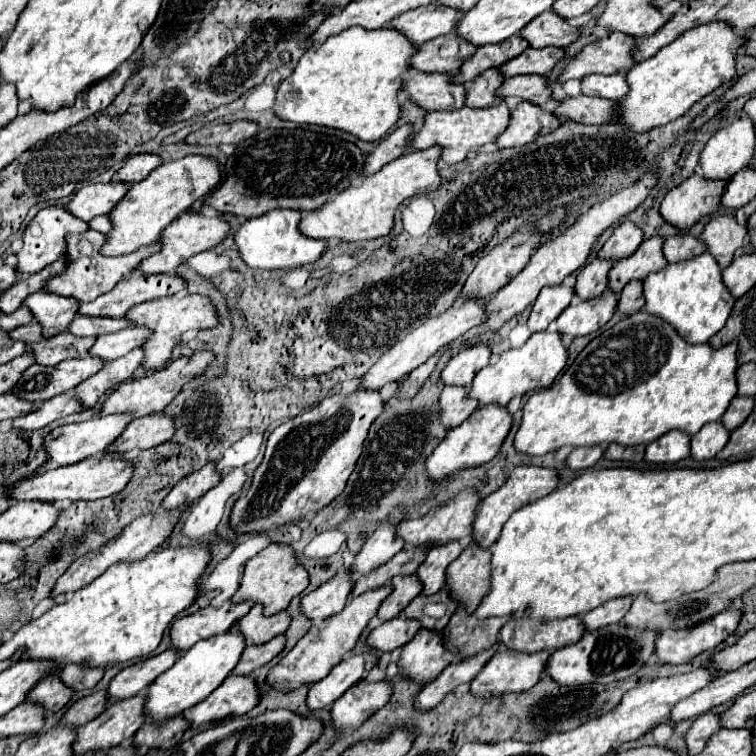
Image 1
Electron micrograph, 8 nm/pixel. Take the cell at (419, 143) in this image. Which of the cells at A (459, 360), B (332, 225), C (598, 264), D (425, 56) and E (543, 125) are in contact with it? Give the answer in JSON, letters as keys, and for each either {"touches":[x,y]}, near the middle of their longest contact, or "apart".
{"A":"apart","B":{"touches":[430,147]},"C":"apart","D":"apart","E":{"touches":[503,128]}}

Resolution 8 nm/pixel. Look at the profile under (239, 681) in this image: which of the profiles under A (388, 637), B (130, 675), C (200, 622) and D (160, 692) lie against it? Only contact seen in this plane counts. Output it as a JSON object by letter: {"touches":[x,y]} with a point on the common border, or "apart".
{"A":"apart","B":"apart","C":"apart","D":{"touches":[209,694]}}

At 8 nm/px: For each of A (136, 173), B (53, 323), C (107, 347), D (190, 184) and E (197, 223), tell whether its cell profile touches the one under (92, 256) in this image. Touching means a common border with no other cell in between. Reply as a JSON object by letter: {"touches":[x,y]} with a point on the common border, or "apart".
{"A":"apart","B":{"touches":[60,295]},"C":"apart","D":{"touches":[121,254]},"E":{"touches":[147,256]}}

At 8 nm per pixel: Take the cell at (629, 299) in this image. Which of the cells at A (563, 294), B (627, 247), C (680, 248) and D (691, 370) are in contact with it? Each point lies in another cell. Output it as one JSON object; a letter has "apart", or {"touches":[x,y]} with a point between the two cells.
{"A":"apart","B":"apart","C":"apart","D":{"touches":[634,312]}}

